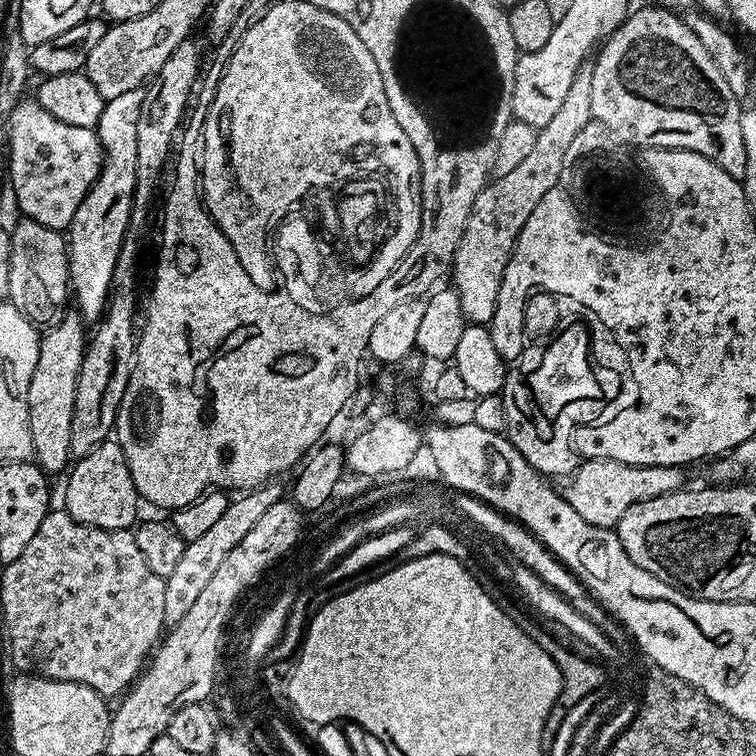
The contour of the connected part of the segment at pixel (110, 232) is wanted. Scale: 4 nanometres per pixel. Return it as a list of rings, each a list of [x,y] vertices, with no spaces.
[[[143,87],[129,90],[105,103],[102,118],[95,127],[104,151],[104,164],[100,167],[94,186],[88,191],[86,198],[82,198],[82,206],[78,206],[66,229],[70,288],[74,293],[74,304],[76,300],[80,307],[78,315],[88,326],[99,322],[108,308],[114,262],[118,262],[118,250],[122,250],[122,242],[128,233],[134,178],[138,178],[138,118],[144,93]]]

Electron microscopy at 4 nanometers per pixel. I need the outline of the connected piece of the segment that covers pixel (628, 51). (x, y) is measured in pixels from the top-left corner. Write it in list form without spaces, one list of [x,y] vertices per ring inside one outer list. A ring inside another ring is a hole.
[[[655,6],[629,11],[618,30],[603,41],[595,60],[590,82],[592,118],[617,140],[639,150],[677,148],[702,154],[743,181],[746,142],[742,142],[741,97],[730,90],[683,15]]]

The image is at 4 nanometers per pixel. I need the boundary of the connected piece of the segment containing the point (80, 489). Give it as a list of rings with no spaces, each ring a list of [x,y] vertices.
[[[115,439],[103,440],[97,448],[79,457],[67,476],[62,508],[79,524],[105,528],[109,532],[115,528],[131,529],[137,523],[136,507],[141,507],[142,501],[136,492],[134,478],[130,478],[130,466],[126,466],[126,458]]]

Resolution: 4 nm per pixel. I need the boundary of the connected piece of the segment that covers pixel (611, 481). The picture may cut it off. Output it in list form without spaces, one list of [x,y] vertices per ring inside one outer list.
[[[589,460],[575,465],[567,481],[568,489],[563,489],[564,499],[590,522],[590,526],[615,529],[622,514],[638,502],[658,498],[662,494],[681,491],[684,484],[685,469],[680,466],[642,466],[613,460]]]

